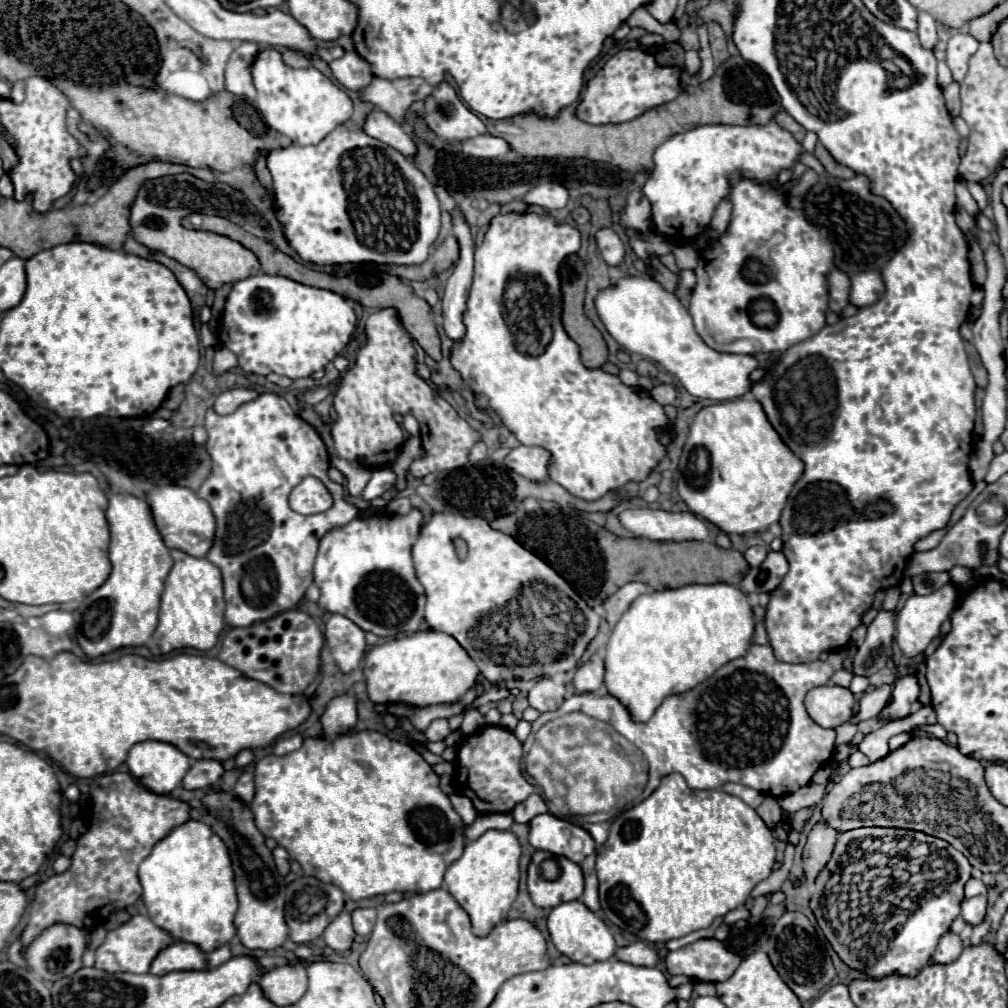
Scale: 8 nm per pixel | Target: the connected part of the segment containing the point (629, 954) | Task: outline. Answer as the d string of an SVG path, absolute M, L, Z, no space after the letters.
M637 941L637 943L631 943L627 947L619 947L613 955L613 959L617 961L627 961L631 965L645 965L645 967L653 967L657 961L659 961L659 955L653 947Z

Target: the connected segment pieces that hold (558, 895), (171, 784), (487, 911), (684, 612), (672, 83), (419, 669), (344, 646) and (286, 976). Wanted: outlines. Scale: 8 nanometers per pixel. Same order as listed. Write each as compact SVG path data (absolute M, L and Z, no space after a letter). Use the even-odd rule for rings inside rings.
M535 851L527 871L529 895L537 907L555 907L565 901L579 899L583 895L581 867L567 857L555 857L545 851ZM553 859L559 867L555 879L543 877L543 861Z
M143 741L131 747L127 765L131 775L153 793L171 793L181 785L191 759L171 743Z
M487 831L477 841L467 843L463 855L447 867L443 887L467 911L475 935L485 937L495 925L505 921L517 897L519 857L521 845L511 831Z
M685 585L639 595L615 625L605 653L605 693L627 705L635 723L645 723L665 697L685 693L721 665L743 657L753 635L747 595L735 585Z
M621 49L617 51L605 67L587 81L585 95L581 97L575 117L585 123L625 123L649 109L673 101L681 87L681 69L675 65L659 65L649 51L643 49Z
M417 631L413 635L373 645L365 655L365 685L373 703L401 703L407 707L427 707L455 703L475 683L479 669L455 637L439 631Z
M331 615L325 625L325 639L331 655L343 673L353 671L365 653L365 631L343 615Z
M303 963L285 965L269 971L259 981L263 995L275 1005L293 1005L307 991L307 971Z

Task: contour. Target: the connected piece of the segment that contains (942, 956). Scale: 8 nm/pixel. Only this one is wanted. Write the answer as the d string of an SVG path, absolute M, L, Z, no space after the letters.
M945 933L937 945L937 951L933 955L933 963L941 963L941 965L947 965L951 961L955 961L963 951L963 943L961 943L961 937L955 935L955 933Z

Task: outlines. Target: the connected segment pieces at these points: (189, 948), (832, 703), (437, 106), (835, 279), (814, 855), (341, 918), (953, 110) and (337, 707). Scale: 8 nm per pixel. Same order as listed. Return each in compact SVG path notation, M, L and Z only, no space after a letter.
M173 941L171 945L167 945L157 953L149 973L167 975L171 971L191 971L191 969L207 969L205 953L199 951L199 947L193 943Z
M821 685L805 695L809 717L821 727L835 729L853 715L853 693L839 685Z
M447 81L433 87L433 93L425 99L423 117L429 129L445 141L467 141L487 133L485 123L463 105L457 91Z
M831 269L829 273L829 309L835 311L837 315L849 305L849 289L851 289L849 277L839 269Z
M819 821L811 829L811 833L807 837L807 843L805 843L805 849L803 849L803 871L805 871L805 879L809 883L815 881L819 871L831 859L835 839L837 839L835 829L831 829L825 821Z
M347 911L339 913L327 925L327 929L323 931L323 939L333 951L337 951L337 953L347 951L351 947L353 939L355 939L355 931L353 931L353 925L351 925L351 915Z
M953 81L951 85L947 85L943 89L943 95L945 95L945 103L947 103L947 109L953 117L959 115L959 83Z
M351 693L333 697L321 715L325 737L337 737L347 733L357 723L357 697Z

